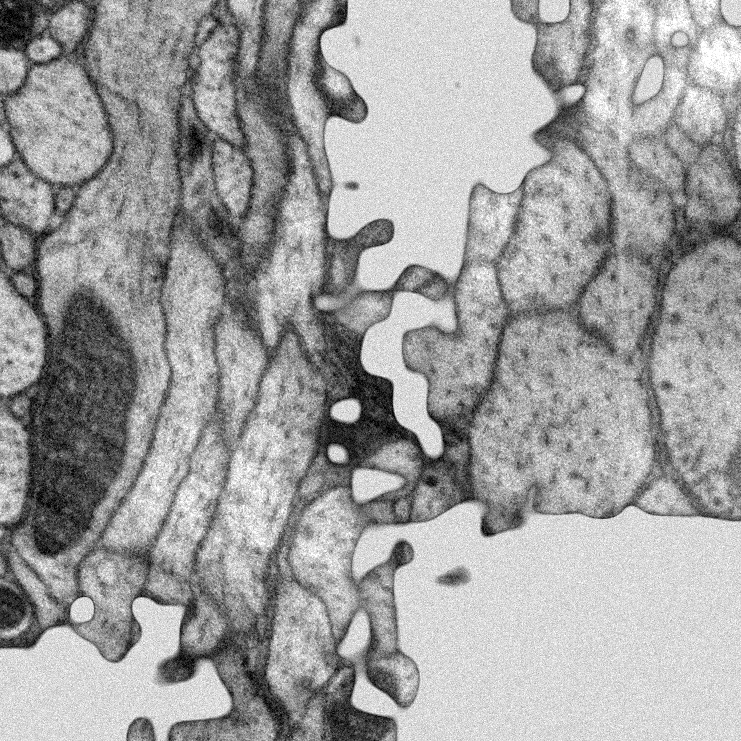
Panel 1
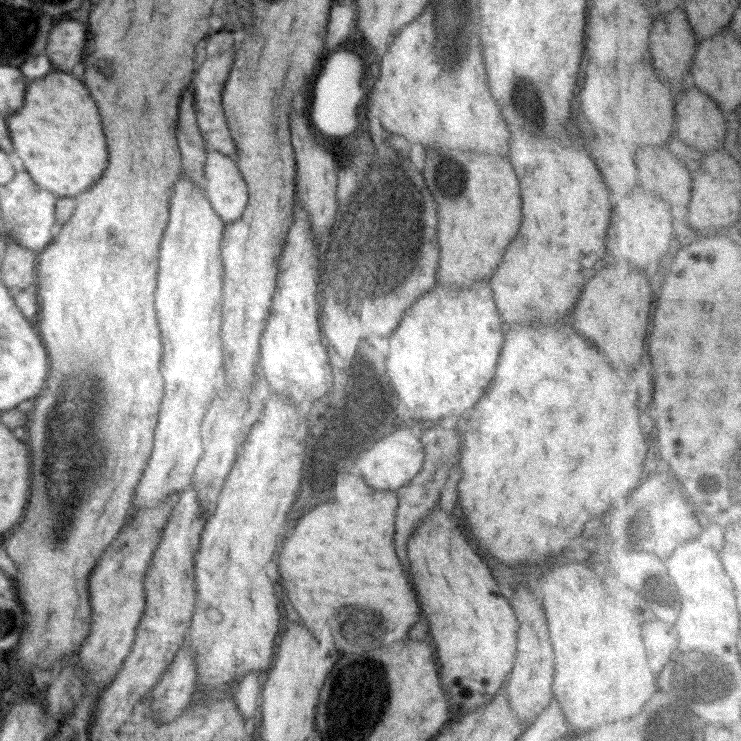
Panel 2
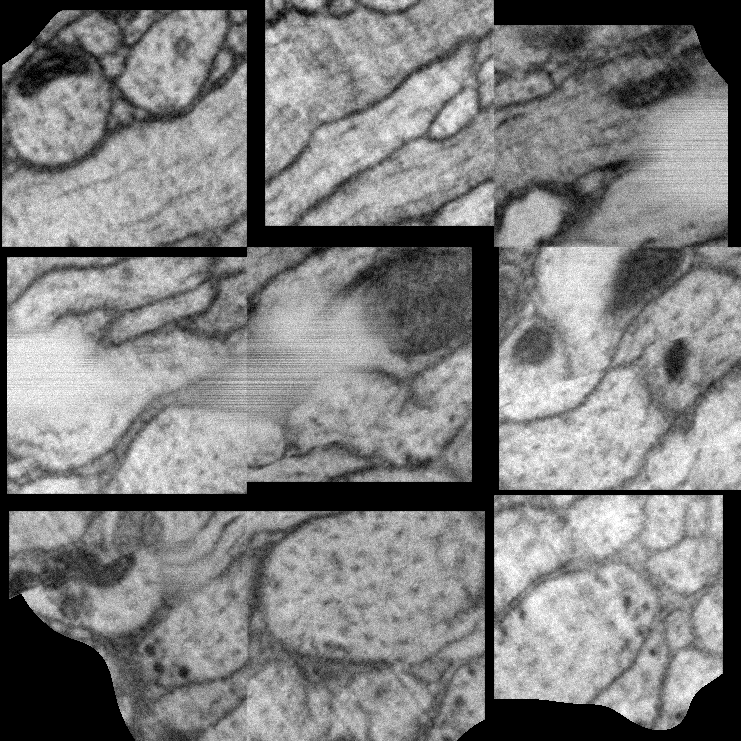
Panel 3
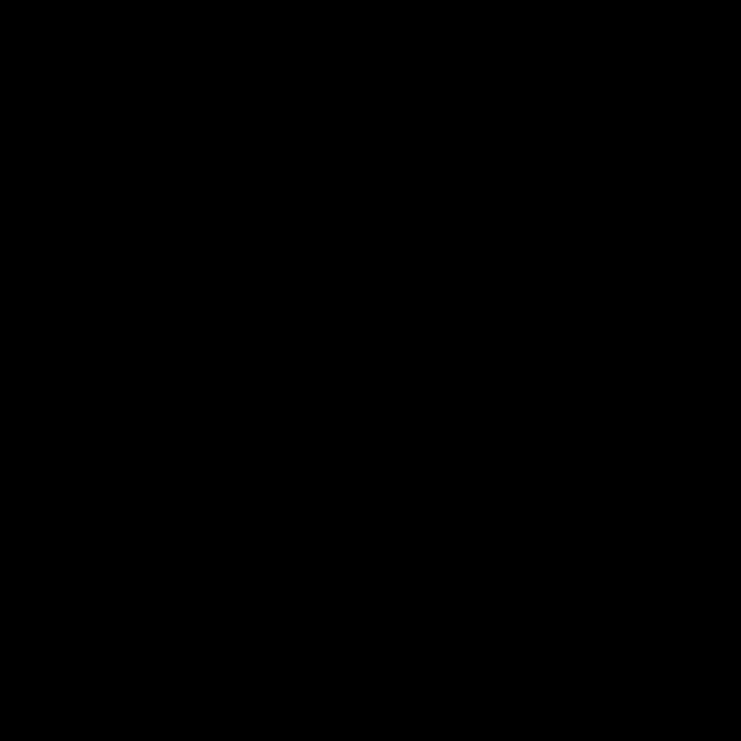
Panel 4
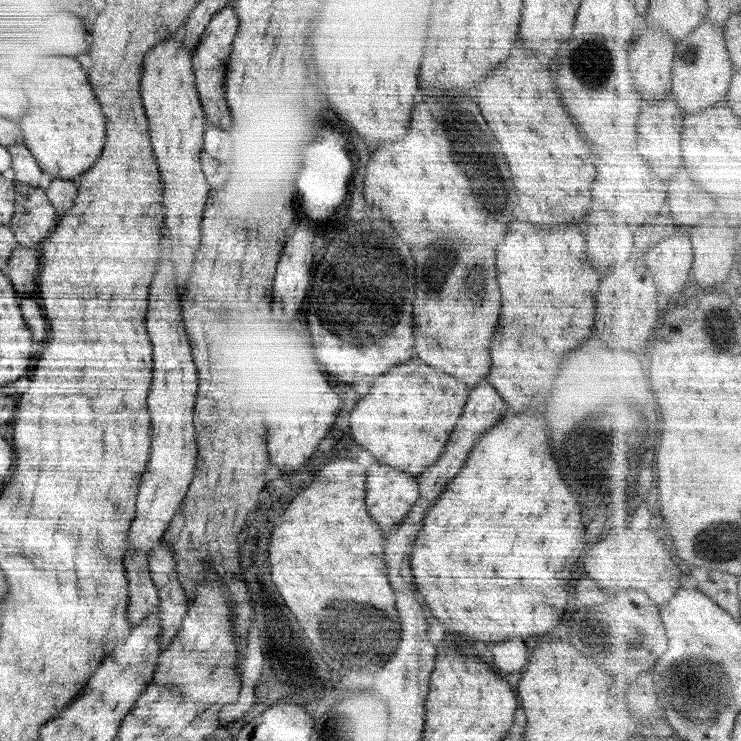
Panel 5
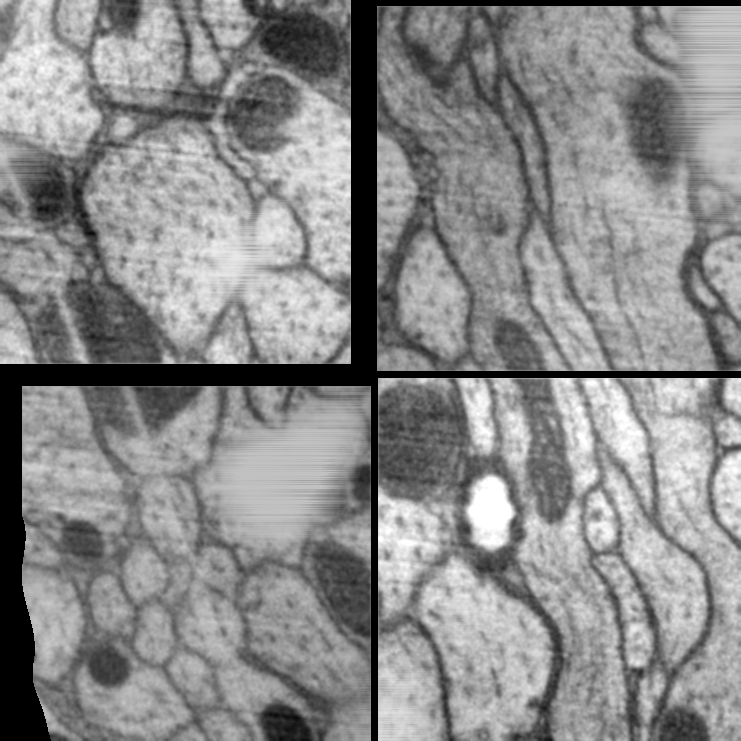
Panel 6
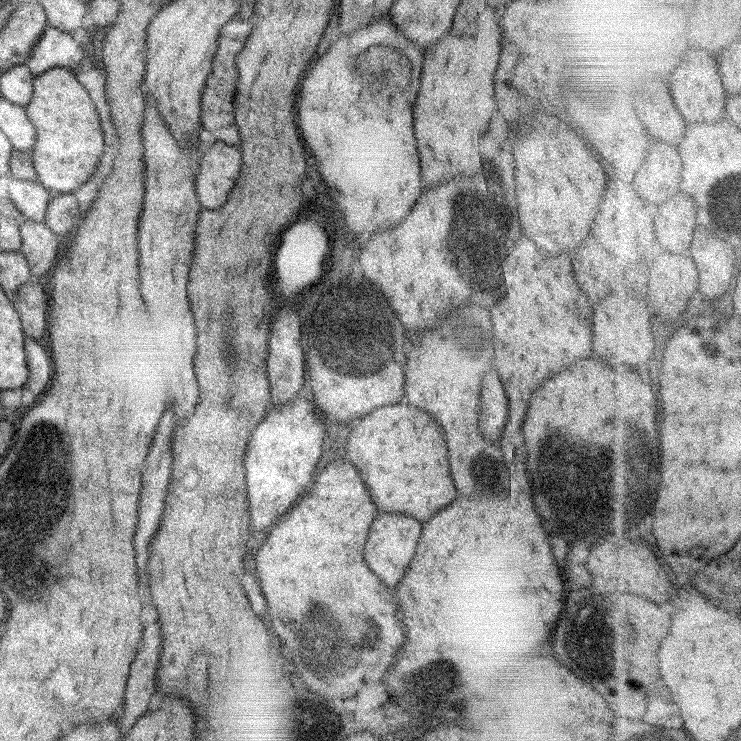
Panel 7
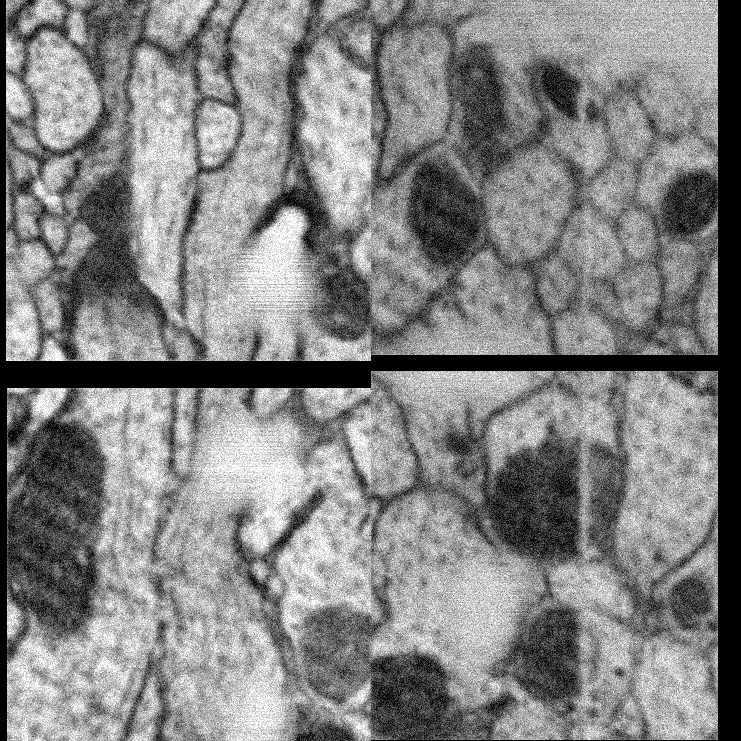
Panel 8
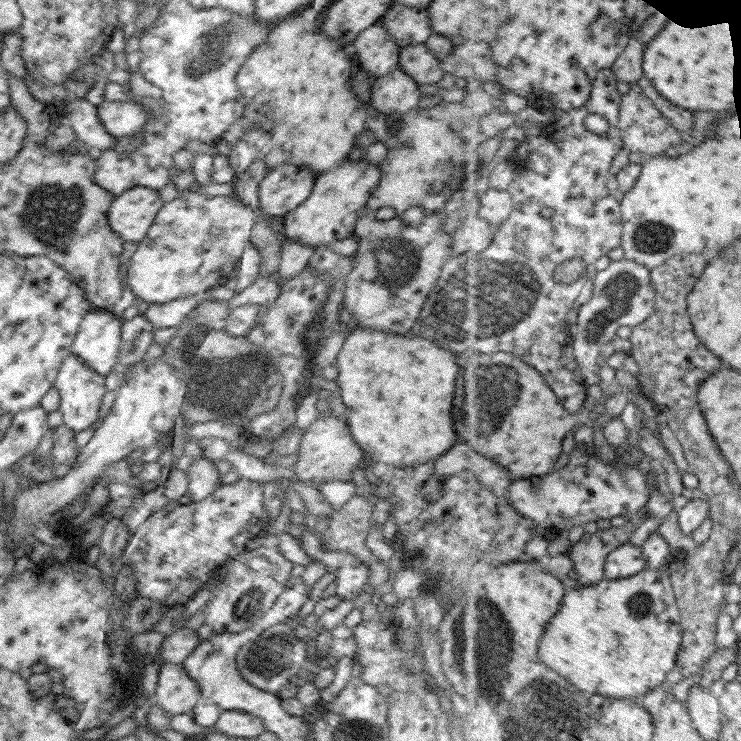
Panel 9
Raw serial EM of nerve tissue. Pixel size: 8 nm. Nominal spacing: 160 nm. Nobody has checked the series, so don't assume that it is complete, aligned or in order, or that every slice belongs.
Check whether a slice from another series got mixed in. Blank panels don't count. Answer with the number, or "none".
9

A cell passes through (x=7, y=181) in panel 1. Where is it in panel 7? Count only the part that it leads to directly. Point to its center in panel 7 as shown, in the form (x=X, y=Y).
(x=39, y=246)

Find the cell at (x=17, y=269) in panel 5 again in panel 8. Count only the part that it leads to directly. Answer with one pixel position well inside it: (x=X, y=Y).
(x=48, y=297)

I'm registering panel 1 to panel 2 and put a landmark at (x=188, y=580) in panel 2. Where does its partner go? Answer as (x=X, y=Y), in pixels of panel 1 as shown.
(x=189, y=567)

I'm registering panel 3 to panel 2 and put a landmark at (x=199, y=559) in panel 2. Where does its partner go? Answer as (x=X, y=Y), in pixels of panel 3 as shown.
(x=120, y=346)

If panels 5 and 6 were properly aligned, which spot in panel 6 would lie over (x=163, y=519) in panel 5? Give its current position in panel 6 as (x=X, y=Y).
(x=517, y=163)

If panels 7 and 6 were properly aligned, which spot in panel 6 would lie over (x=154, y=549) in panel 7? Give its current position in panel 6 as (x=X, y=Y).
(x=521, y=149)

